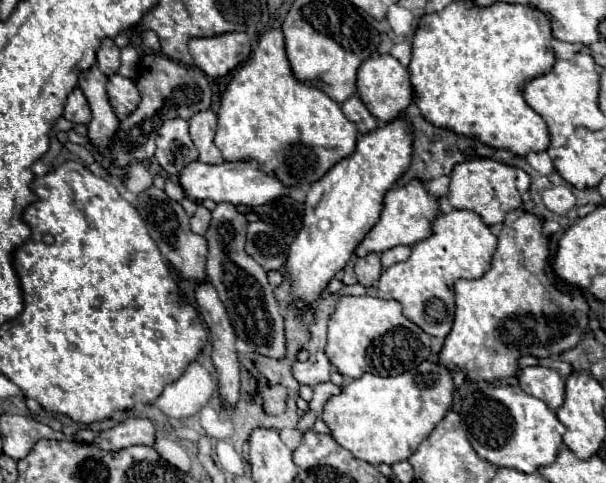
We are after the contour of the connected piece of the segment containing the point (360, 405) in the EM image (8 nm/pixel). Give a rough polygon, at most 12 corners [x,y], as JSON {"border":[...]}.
{"border":[[447,367],[365,373],[323,421],[355,459],[409,459],[453,403]]}

